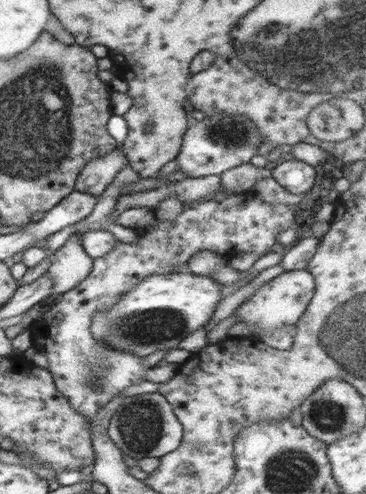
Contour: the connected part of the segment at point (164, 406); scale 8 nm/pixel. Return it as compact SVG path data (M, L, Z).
M146 393L143 395L132 395L125 397L124 402L120 404L120 408L114 412L109 423L107 433L116 447L123 453L134 460L142 460L145 458L159 457L166 455L176 449L183 438L183 425L178 421L176 415L170 406L170 403L160 393Z

